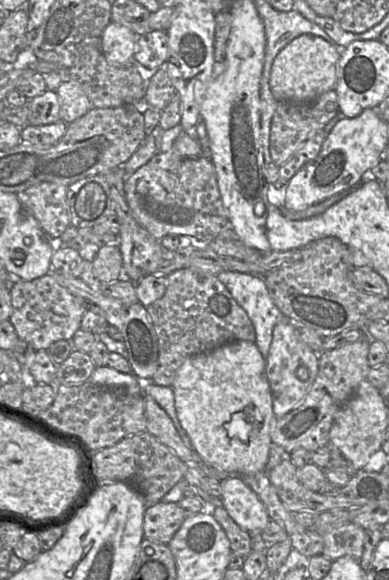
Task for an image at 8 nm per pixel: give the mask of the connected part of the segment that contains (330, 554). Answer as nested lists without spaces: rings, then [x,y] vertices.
[[[344,522],[333,527],[322,535],[324,540],[323,554],[332,561],[342,557],[350,556],[360,561],[366,530],[352,522]]]

